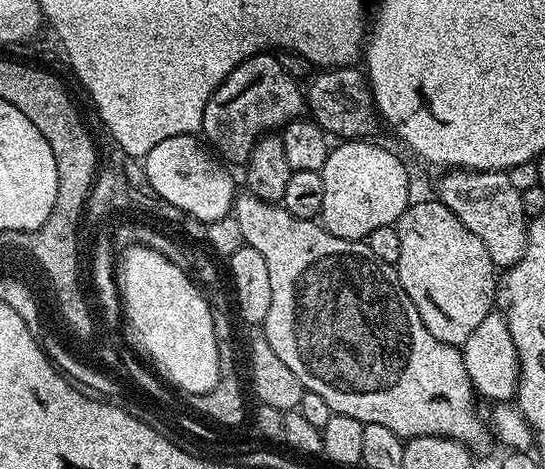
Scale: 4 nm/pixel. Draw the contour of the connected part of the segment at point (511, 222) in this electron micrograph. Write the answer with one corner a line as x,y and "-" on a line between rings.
463,171
445,172
438,183
438,201
451,209
484,244
488,257
497,268
505,269
522,259
526,247
528,220
524,213
522,193
513,188
507,172

